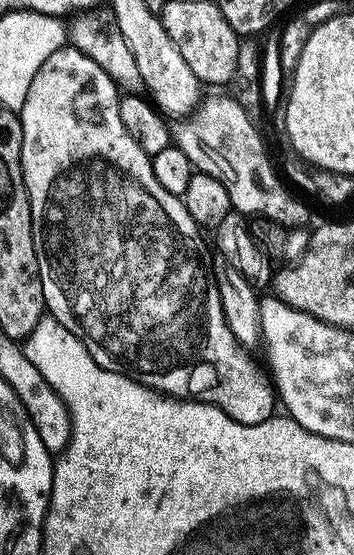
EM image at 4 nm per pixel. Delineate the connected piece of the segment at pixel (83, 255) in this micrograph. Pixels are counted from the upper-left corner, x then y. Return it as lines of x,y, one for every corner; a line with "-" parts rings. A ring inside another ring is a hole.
65,46
60,48
54,54
50,54
50,58
46,58
46,62
42,62
42,66
38,70
38,74
34,74
34,82
30,82
30,90
26,94
26,102
18,109
18,115
20,118
20,125
22,126
22,150
20,151
20,165
22,166
22,174
24,175
24,184
28,188
28,201
30,202
30,214
32,215
32,228
38,228
40,232
40,226
42,230
46,232
46,244
48,244
48,254
50,254
50,260
56,268
56,274
60,278
60,282
64,284
65,291
69,292
70,298
74,300
74,307
77,308
80,313
80,320
84,321
84,327
88,329
89,334
83,340
84,342
100,342
104,344
108,350
104,350
104,354
93,354
92,357
95,361
98,361
106,370
110,370
110,366
114,366
114,362
118,364
124,364
124,366
130,366
130,379
137,380
140,384
144,384
148,388
155,388
157,392
164,393
165,396
175,396
177,398
191,398
194,400
201,400
204,404
213,404
215,408
221,408
230,418
234,418
240,424
257,424
258,422
266,422
273,416
274,409
277,407
278,397
274,391
273,385
270,383
269,377
247,356
249,354
243,344
240,344
236,340
234,334
230,330
230,326
227,324
227,320
224,317
223,304
220,301
220,294
217,288
217,277
212,272
208,273
204,269
204,263
208,260
208,248
204,245
202,235
202,229
200,225
194,222
194,218
190,218
190,214
186,210
183,199
174,194
170,194
170,190
164,189
162,182
158,182
158,178
154,178
154,170
152,169
152,162
149,156
142,150
142,146
138,146
138,142
134,142
134,138
130,138
130,134
126,134
126,126
122,126
122,118
118,114
118,106
120,105
121,93
118,91
116,83
110,78
110,74
106,74
106,70
102,70
102,66
98,66
98,62
94,62
94,58
90,58
86,54
82,54
77,48
71,46
-
78,194
82,194
86,198
96,198
96,208
90,209
88,205
81,206
81,212
78,212

